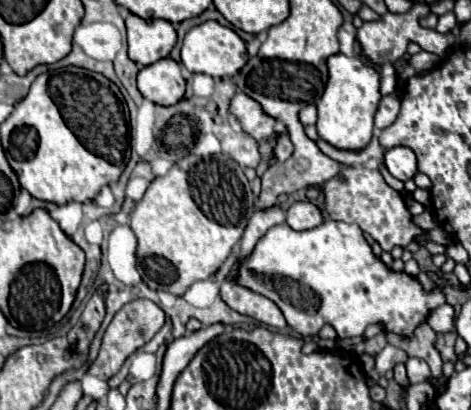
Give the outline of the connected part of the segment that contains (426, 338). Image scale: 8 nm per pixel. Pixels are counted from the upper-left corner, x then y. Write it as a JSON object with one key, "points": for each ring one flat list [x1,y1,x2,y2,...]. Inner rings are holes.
{"points":[[420,324,420,328,416,328,412,338,400,338,400,336,386,336,390,344,406,350,408,356,416,356,416,358,424,358,432,370,432,378,436,378,436,392,440,392,446,384,446,378,442,376,442,356,440,350,436,348,436,332,428,326,428,324]]}

